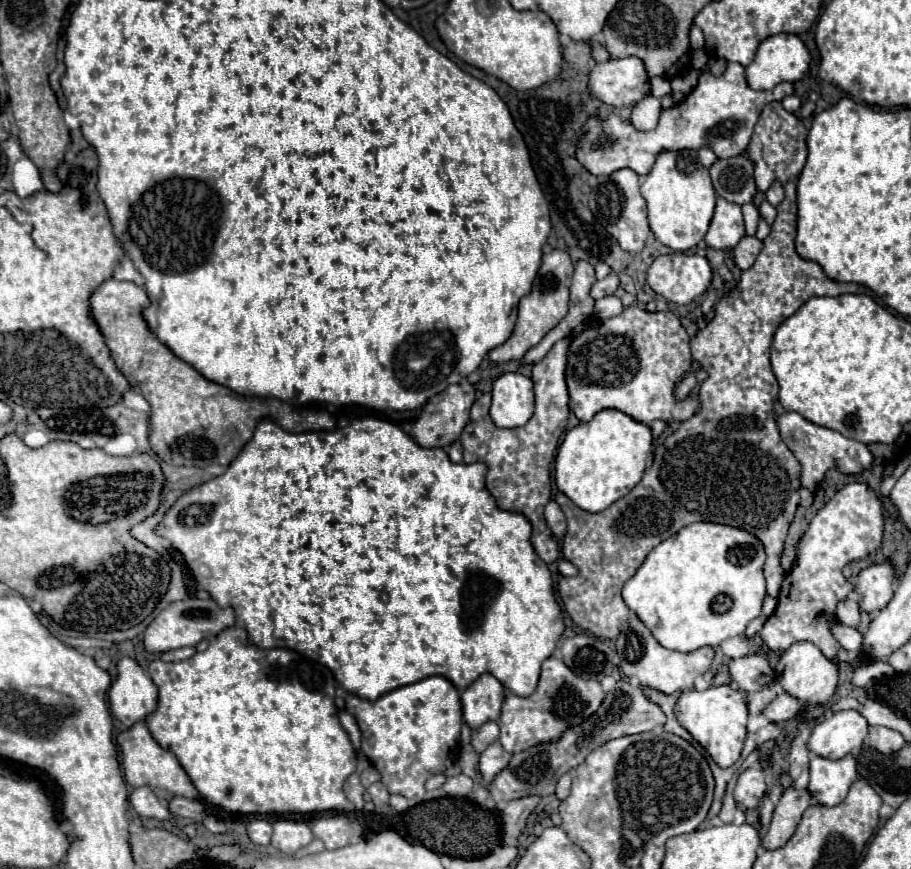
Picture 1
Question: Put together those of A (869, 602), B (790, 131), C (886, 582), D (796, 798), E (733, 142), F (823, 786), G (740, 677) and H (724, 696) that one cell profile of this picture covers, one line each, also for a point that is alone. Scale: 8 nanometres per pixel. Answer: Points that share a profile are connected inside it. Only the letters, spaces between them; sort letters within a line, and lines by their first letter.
A C
B
D
E
F
G
H

